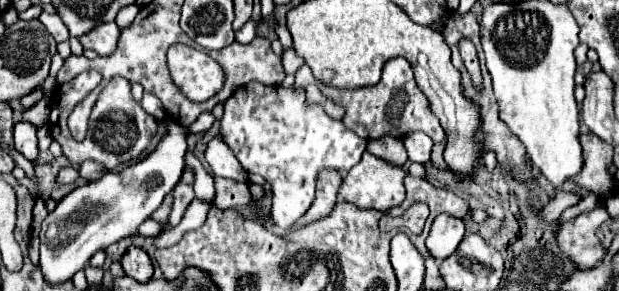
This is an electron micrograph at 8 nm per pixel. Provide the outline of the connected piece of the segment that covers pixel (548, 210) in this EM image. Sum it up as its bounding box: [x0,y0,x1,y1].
[542,191,582,221]

